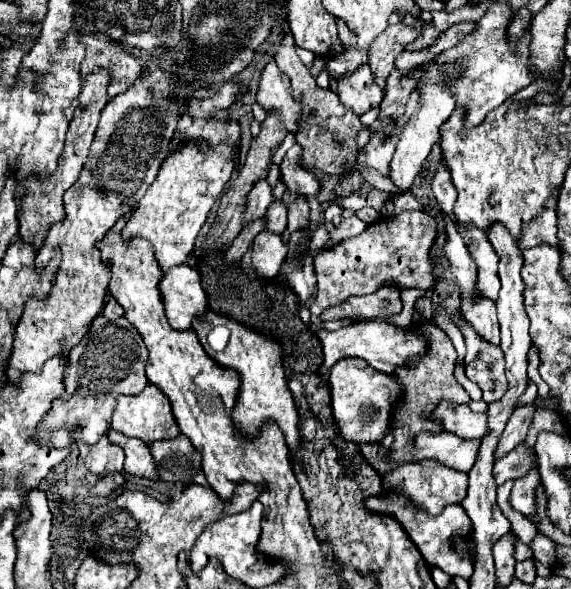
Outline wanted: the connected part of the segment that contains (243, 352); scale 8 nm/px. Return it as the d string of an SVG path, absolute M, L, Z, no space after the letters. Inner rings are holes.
M205 316L205 320L211 324L205 328L199 320L193 320L192 328L199 336L201 346L205 348L205 352L221 366L225 368L233 368L239 372L241 378L241 392L239 392L239 400L233 408L233 420L235 426L249 438L257 436L261 430L261 424L271 418L277 422L277 426L281 428L281 432L285 434L287 446L289 448L299 448L299 416L295 416L295 404L291 404L291 392L287 392L287 380L283 380L283 364L279 364L279 356L281 356L281 348L275 344L275 340L267 340L267 336L259 336L257 332L251 332L251 328L243 328L243 324L235 324L229 318L223 316ZM214 326L227 326L231 330L231 338L229 344L223 352L215 352L213 348L209 348L207 344L207 335Z

